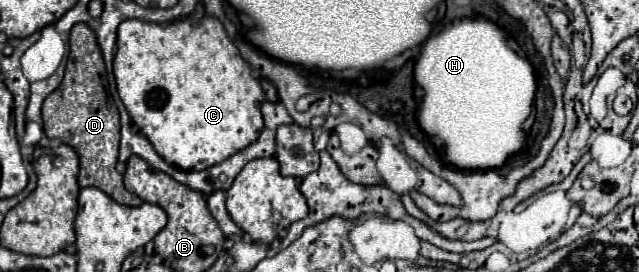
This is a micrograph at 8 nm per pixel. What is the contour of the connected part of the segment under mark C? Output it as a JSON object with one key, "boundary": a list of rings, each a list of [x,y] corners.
{"boundary":[[[204,16],[198,24],[190,18],[168,24],[124,20],[118,26],[114,78],[118,96],[132,122],[168,164],[182,170],[206,170],[224,162],[232,154],[250,146],[264,128],[260,114],[264,92],[260,82],[252,76],[252,68],[244,62],[238,48],[228,38],[222,22],[214,16]]]}

